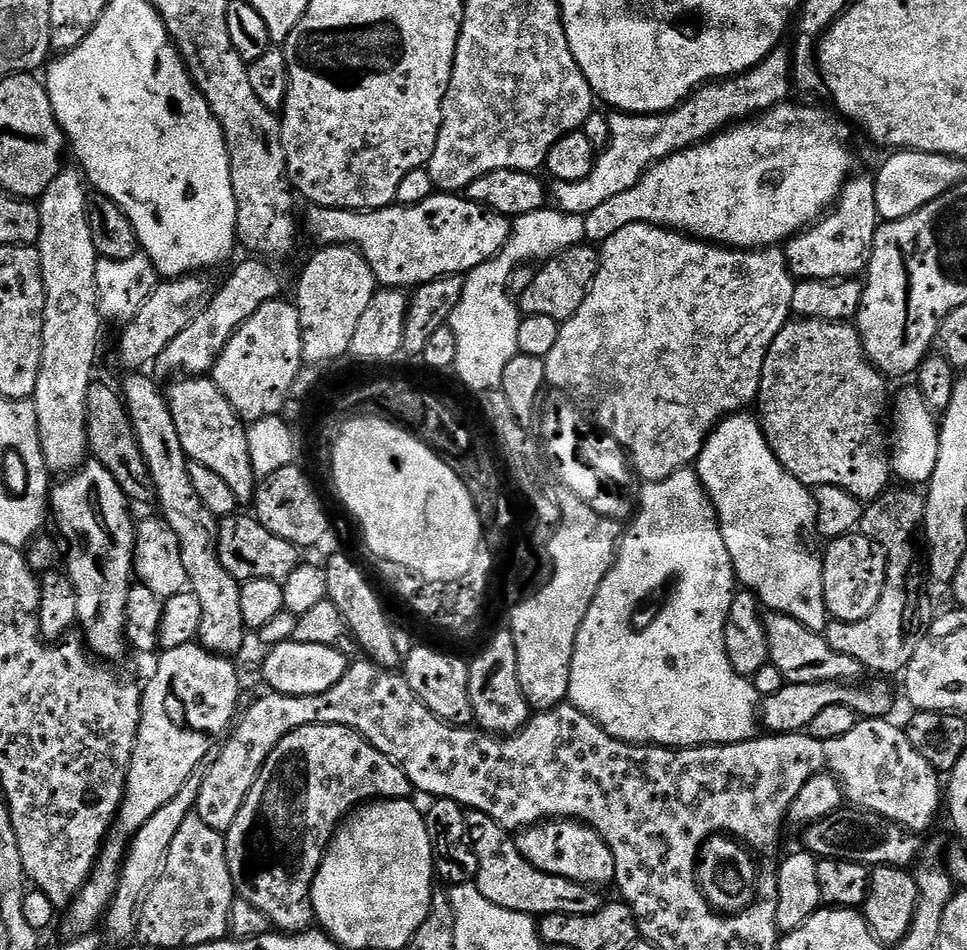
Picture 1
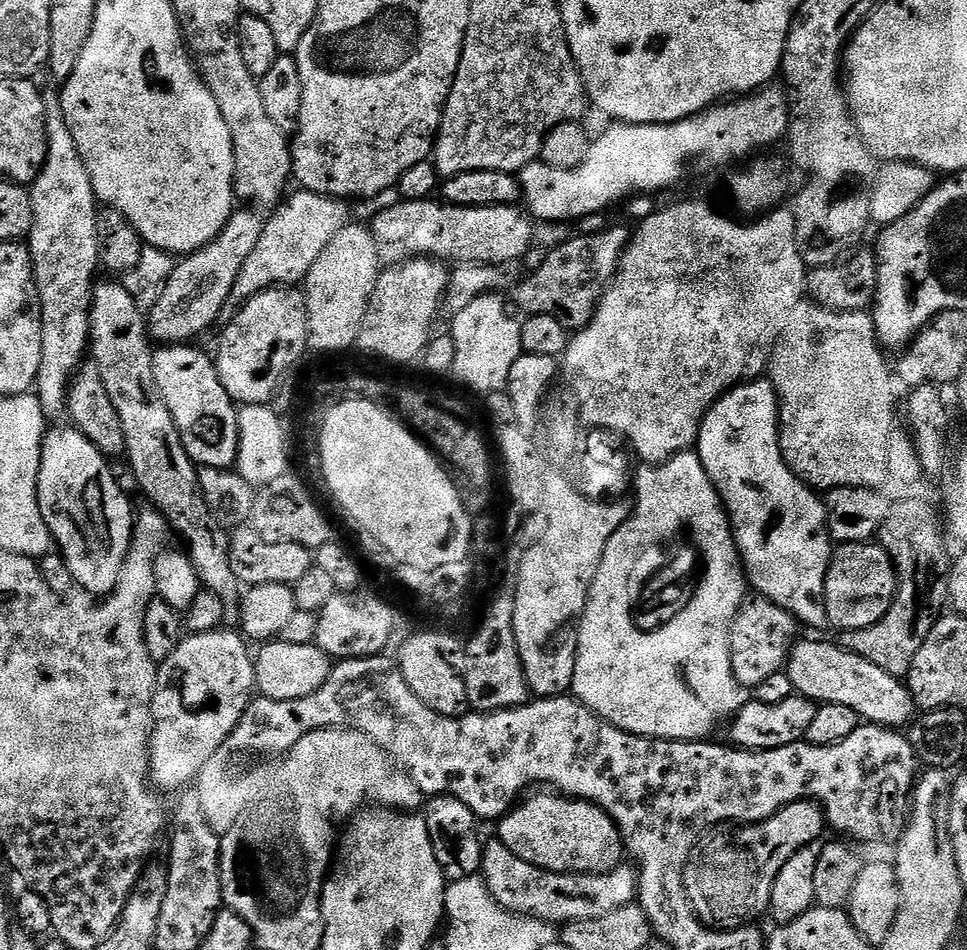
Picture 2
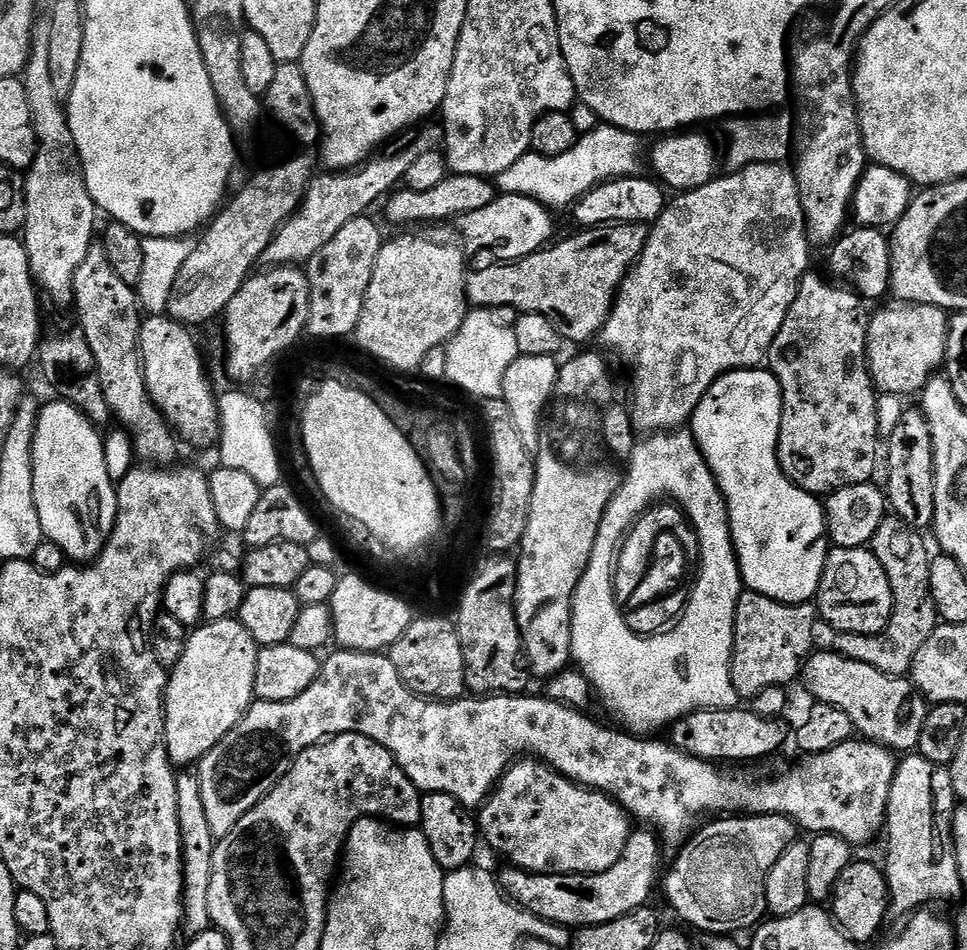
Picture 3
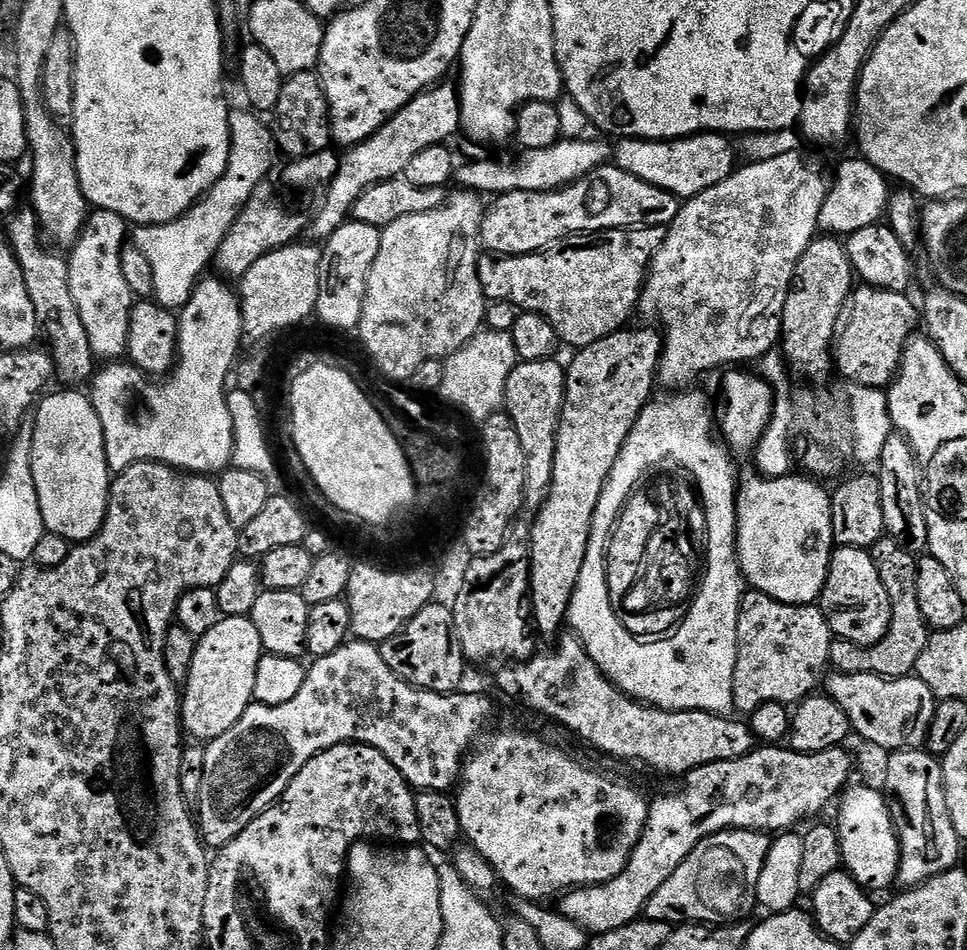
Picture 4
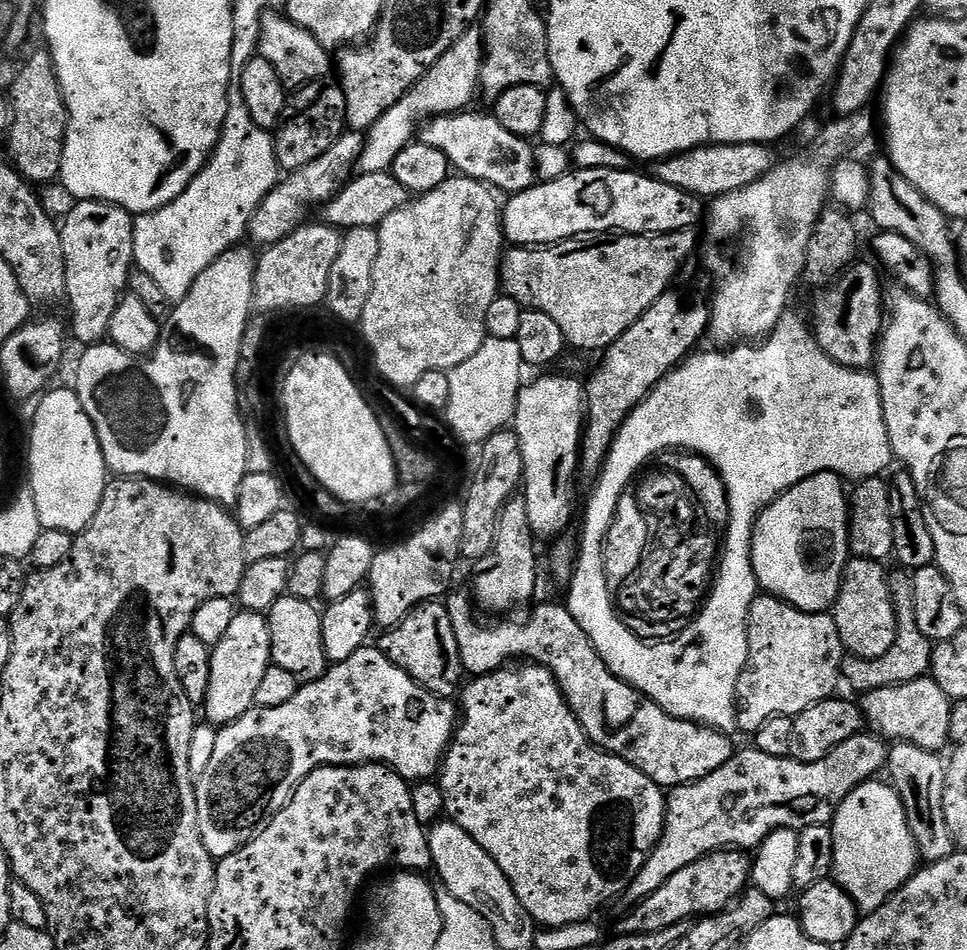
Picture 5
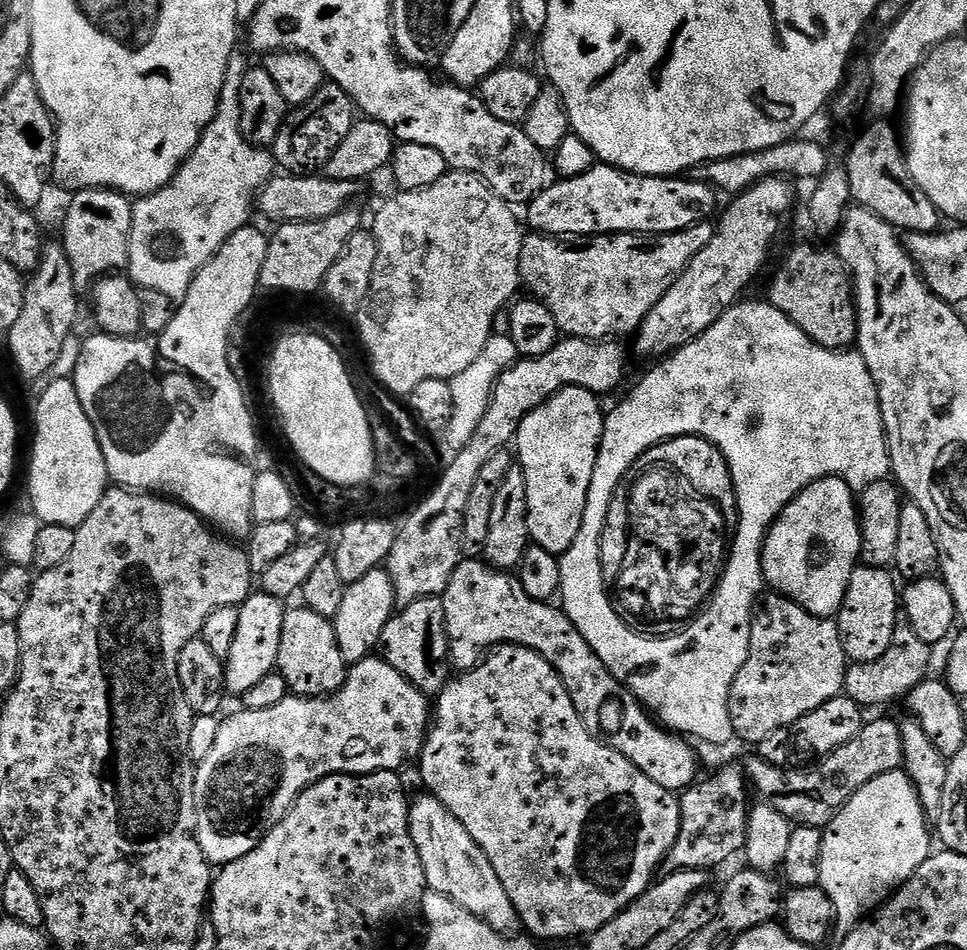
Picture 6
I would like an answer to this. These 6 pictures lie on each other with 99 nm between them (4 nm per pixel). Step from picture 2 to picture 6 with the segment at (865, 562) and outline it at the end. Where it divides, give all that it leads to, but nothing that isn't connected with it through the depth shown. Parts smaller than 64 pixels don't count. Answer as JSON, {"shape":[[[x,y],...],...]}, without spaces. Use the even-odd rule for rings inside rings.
{"shape":[[[858,566],[850,574],[850,582],[846,586],[846,598],[842,602],[838,615],[835,617],[835,622],[840,628],[844,654],[851,663],[865,664],[866,662],[874,662],[878,658],[882,658],[882,654],[886,654],[886,650],[890,650],[898,613],[902,608],[898,588],[896,592],[896,584],[892,581],[891,575],[893,576],[893,573],[886,568],[866,568],[863,566]]]}

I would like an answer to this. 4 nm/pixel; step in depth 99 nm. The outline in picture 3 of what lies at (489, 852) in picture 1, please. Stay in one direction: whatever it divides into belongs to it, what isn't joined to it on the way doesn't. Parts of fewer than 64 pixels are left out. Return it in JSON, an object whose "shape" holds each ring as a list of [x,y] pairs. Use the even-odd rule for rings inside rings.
{"shape":[[[636,830],[628,837],[624,856],[618,858],[618,862],[614,862],[614,866],[610,866],[610,870],[605,872],[599,872],[593,876],[536,876],[533,872],[524,872],[520,868],[504,866],[504,869],[498,872],[498,879],[504,895],[513,904],[524,908],[538,918],[550,921],[551,924],[561,924],[566,929],[579,930],[606,922],[614,922],[618,918],[629,916],[630,913],[638,911],[651,901],[648,899],[651,898],[655,888],[657,891],[658,881],[662,876],[662,868],[660,872],[660,848],[662,849],[662,841],[655,832]]]}

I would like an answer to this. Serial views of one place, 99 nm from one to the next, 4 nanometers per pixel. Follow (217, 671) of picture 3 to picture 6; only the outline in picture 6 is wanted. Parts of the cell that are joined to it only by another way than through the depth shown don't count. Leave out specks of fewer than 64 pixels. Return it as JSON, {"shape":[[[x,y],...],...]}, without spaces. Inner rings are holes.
{"shape":[[[263,590],[257,591],[239,605],[238,630],[234,637],[234,647],[230,649],[227,660],[224,661],[226,686],[229,693],[236,698],[242,698],[262,678],[276,671],[278,662],[278,645],[282,643],[282,622],[286,611],[285,605],[272,596],[267,596]]]}

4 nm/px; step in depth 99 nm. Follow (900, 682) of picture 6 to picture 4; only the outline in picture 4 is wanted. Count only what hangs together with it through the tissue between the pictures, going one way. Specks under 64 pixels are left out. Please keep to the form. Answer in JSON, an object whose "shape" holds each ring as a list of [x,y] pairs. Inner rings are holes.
{"shape":[[[891,538],[879,540],[870,551],[878,566],[882,586],[886,586],[886,594],[890,598],[890,630],[886,630],[886,638],[882,638],[882,642],[869,648],[858,646],[854,642],[833,639],[828,662],[835,671],[842,674],[874,674],[884,676],[887,680],[896,680],[899,676],[911,676],[915,673],[918,658],[922,658],[922,650],[926,650],[930,635],[926,618],[922,618],[922,606],[918,606],[917,557],[902,550],[898,542]]]}

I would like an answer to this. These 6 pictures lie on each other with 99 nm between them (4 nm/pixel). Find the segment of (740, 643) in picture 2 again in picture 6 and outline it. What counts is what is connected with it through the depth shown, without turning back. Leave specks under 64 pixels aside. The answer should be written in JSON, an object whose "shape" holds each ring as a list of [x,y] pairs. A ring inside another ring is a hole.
{"shape":[[[779,594],[761,595],[752,610],[750,654],[746,654],[746,662],[742,670],[738,670],[738,678],[734,678],[734,686],[730,686],[728,709],[730,722],[736,731],[735,739],[745,740],[749,746],[755,746],[762,742],[762,738],[774,734],[774,730],[791,729],[792,724],[802,718],[802,714],[818,710],[818,706],[843,693],[844,676],[849,663],[835,619],[812,616],[793,600]]]}

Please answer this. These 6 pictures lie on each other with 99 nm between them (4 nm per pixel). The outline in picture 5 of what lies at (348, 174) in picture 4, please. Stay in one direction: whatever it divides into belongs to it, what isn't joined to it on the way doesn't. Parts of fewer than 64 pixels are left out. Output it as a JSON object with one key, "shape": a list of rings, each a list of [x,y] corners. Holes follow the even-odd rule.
{"shape":[[[470,26],[466,29],[456,39],[454,46],[450,46],[450,50],[446,50],[446,54],[442,54],[442,58],[438,58],[438,62],[434,62],[430,70],[426,70],[424,77],[398,103],[390,106],[390,110],[386,110],[386,114],[382,114],[382,118],[378,118],[372,128],[367,129],[359,171],[366,174],[389,171],[394,158],[398,158],[398,154],[402,154],[402,150],[406,150],[408,144],[413,143],[422,122],[438,116],[453,116],[456,112],[471,109],[472,99],[476,92],[478,96],[481,91],[480,75],[484,65],[485,47],[486,36],[479,27]]]}

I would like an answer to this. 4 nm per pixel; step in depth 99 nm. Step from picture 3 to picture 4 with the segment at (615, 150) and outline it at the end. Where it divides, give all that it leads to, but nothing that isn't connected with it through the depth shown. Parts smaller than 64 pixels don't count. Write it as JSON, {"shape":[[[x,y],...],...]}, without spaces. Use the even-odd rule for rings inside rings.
{"shape":[[[561,139],[559,144],[546,150],[527,150],[517,164],[499,164],[496,160],[476,160],[473,164],[461,163],[456,169],[455,183],[461,189],[485,194],[492,192],[493,197],[503,196],[506,192],[555,192],[590,174],[595,168],[605,167],[610,160],[610,148],[600,140]]]}

